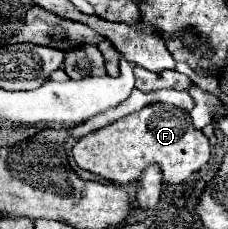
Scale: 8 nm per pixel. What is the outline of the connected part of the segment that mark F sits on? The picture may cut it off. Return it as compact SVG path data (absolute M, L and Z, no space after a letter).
M152 103L82 139L72 149L76 165L116 185L136 183L144 169L158 165L166 185L182 183L210 159L208 137L192 125L188 111L168 103Z

